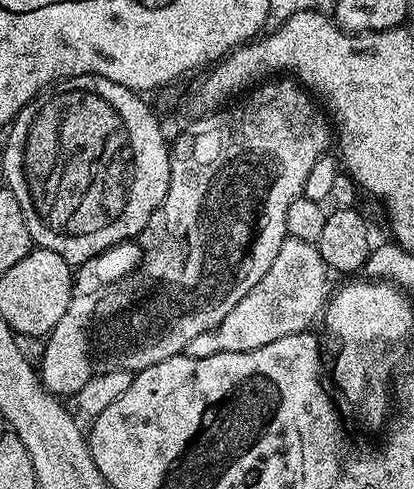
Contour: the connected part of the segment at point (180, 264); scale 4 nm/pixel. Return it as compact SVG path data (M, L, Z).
M276 77L253 86L240 101L237 107L228 105L219 111L193 118L192 124L176 140L171 140L170 185L166 189L166 197L162 205L155 213L150 230L143 236L143 239L145 238L144 264L137 271L132 271L129 275L114 280L113 283L104 283L101 287L86 292L85 295L73 294L65 315L47 334L45 352L38 360L38 374L44 388L51 391L53 395L75 397L82 389L82 385L86 385L86 381L90 381L95 375L111 371L135 373L150 365L158 365L158 361L166 361L170 357L181 354L188 348L190 341L198 337L198 333L214 330L224 320L226 313L230 313L230 309L234 309L234 305L238 305L238 301L242 301L242 297L246 297L246 293L250 293L250 289L254 289L254 285L258 285L258 281L266 277L266 269L274 265L274 257L278 257L278 249L282 249L285 239L288 238L286 209L290 209L290 201L303 196L306 176L310 173L310 168L320 155L329 150L330 123L323 110L316 111L317 100L299 82L288 77Z

